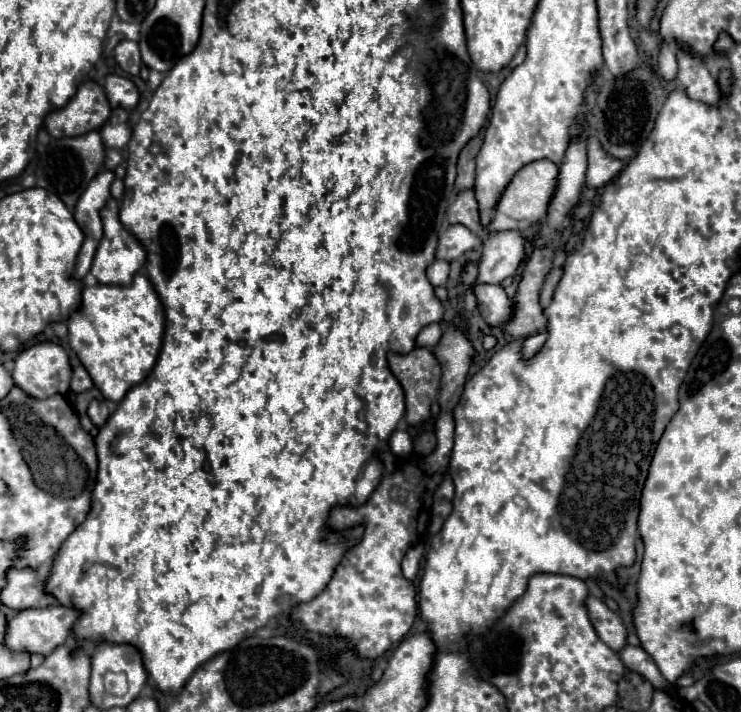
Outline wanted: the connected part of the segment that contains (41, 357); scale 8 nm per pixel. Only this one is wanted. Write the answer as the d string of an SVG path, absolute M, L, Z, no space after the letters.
M52 341L26 347L16 357L12 377L18 387L30 393L30 397L46 399L54 393L66 395L70 391L72 377L68 353L62 345Z

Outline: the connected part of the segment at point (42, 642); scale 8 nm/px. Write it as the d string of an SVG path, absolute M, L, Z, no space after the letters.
M48 605L40 609L22 609L14 617L8 619L4 647L10 651L26 651L26 653L40 653L50 655L54 647L62 645L70 637L72 623L76 621L78 611L62 605Z

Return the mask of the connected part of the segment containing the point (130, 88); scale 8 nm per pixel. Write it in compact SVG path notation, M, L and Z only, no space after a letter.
M108 75L106 83L104 83L104 91L106 91L106 97L108 97L108 101L110 101L112 107L132 109L138 103L138 89L126 77Z

